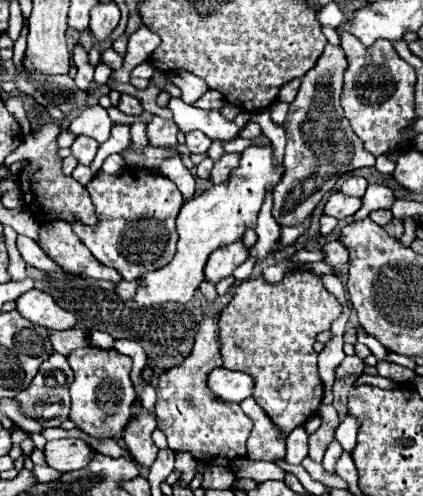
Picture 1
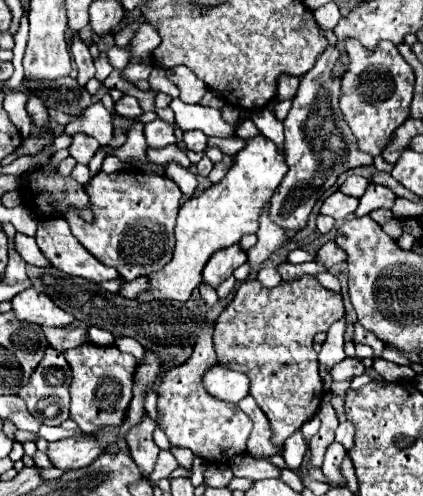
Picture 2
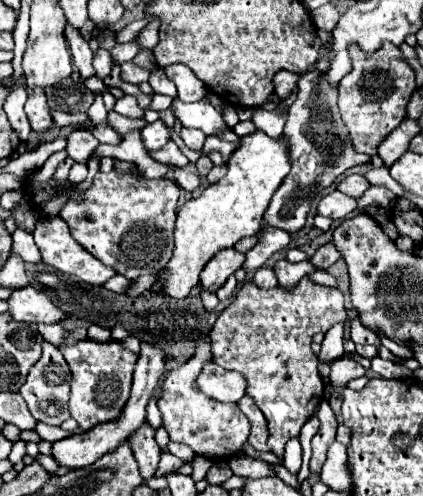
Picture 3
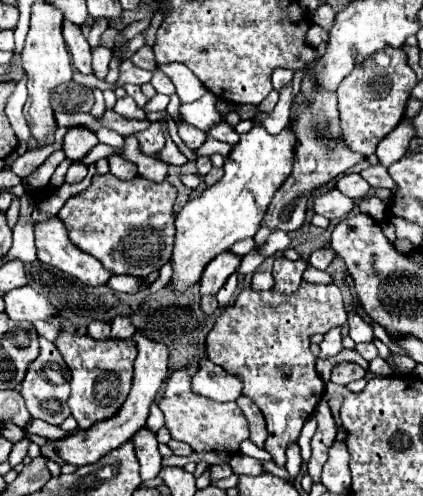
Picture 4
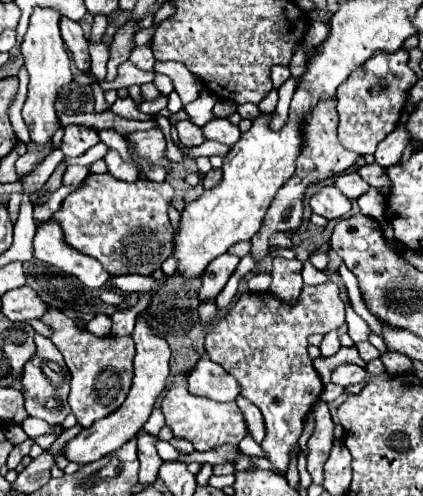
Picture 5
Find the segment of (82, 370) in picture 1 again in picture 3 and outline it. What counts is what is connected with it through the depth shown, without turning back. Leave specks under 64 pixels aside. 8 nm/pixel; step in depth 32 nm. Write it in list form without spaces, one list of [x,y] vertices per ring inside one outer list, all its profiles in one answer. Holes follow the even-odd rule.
[[[82,340],[74,346],[60,346],[60,350],[72,370],[70,416],[78,422],[78,426],[84,432],[92,430],[98,424],[116,422],[130,398],[132,372],[138,360],[136,354],[132,354],[130,350],[124,350],[118,342],[98,344],[92,340]]]

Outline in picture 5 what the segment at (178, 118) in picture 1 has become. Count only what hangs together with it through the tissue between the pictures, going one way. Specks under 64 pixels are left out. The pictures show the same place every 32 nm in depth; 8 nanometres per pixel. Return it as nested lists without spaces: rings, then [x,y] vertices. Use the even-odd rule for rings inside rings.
[[[204,90],[198,100],[194,100],[194,102],[190,102],[190,104],[182,106],[182,110],[188,114],[188,120],[190,120],[192,124],[196,124],[198,128],[206,126],[210,120],[216,118],[214,112],[212,112],[212,108],[214,108],[214,96],[212,96],[212,92],[208,92],[208,90]]]

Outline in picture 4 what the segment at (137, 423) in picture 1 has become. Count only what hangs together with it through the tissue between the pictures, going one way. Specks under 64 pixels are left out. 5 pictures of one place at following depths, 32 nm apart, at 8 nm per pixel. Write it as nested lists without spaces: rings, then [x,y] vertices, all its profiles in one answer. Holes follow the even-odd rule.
[[[146,426],[140,428],[132,440],[134,444],[134,452],[136,452],[136,458],[140,462],[140,476],[142,480],[152,480],[158,476],[160,472],[160,452],[158,452],[158,442],[156,442],[156,436],[152,430],[148,430]]]

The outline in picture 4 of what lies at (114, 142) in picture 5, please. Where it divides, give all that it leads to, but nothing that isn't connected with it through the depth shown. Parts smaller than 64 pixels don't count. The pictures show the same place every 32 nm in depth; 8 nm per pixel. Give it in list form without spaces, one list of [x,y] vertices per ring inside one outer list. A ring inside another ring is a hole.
[[[98,128],[94,134],[98,136],[100,142],[104,142],[104,144],[108,144],[108,146],[114,146],[114,148],[120,148],[122,142],[124,142],[124,138],[122,138],[118,132],[110,130],[110,128]]]

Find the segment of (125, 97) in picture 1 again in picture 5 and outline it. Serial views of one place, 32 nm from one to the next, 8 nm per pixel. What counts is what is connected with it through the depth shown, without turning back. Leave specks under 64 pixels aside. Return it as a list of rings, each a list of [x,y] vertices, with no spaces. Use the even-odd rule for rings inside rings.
[[[128,96],[128,98],[118,98],[116,102],[114,102],[114,106],[110,108],[114,114],[118,114],[118,116],[122,116],[122,118],[132,118],[132,120],[151,120],[150,115],[142,114],[140,110],[138,110],[138,106],[136,106],[136,102]]]

